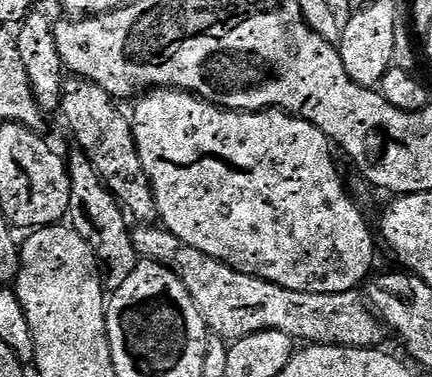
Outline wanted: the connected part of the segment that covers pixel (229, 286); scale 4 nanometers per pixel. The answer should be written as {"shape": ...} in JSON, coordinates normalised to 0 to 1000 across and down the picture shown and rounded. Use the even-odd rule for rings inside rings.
{"shape":[[[324,597],[306,613],[306,647],[324,687],[347,687],[394,714],[417,737],[421,756],[449,788],[449,809],[458,809],[458,830],[468,830],[472,859],[484,881],[521,905],[544,905],[609,878],[662,883],[678,905],[697,905],[713,915],[766,915],[773,920],[850,920],[868,923],[894,891],[894,867],[868,825],[840,790],[831,793],[824,772],[801,777],[690,777],[662,767],[653,756],[634,756],[593,729],[572,729],[477,671],[468,660],[449,660],[449,650],[431,650],[403,618],[394,618],[370,597]]]}

